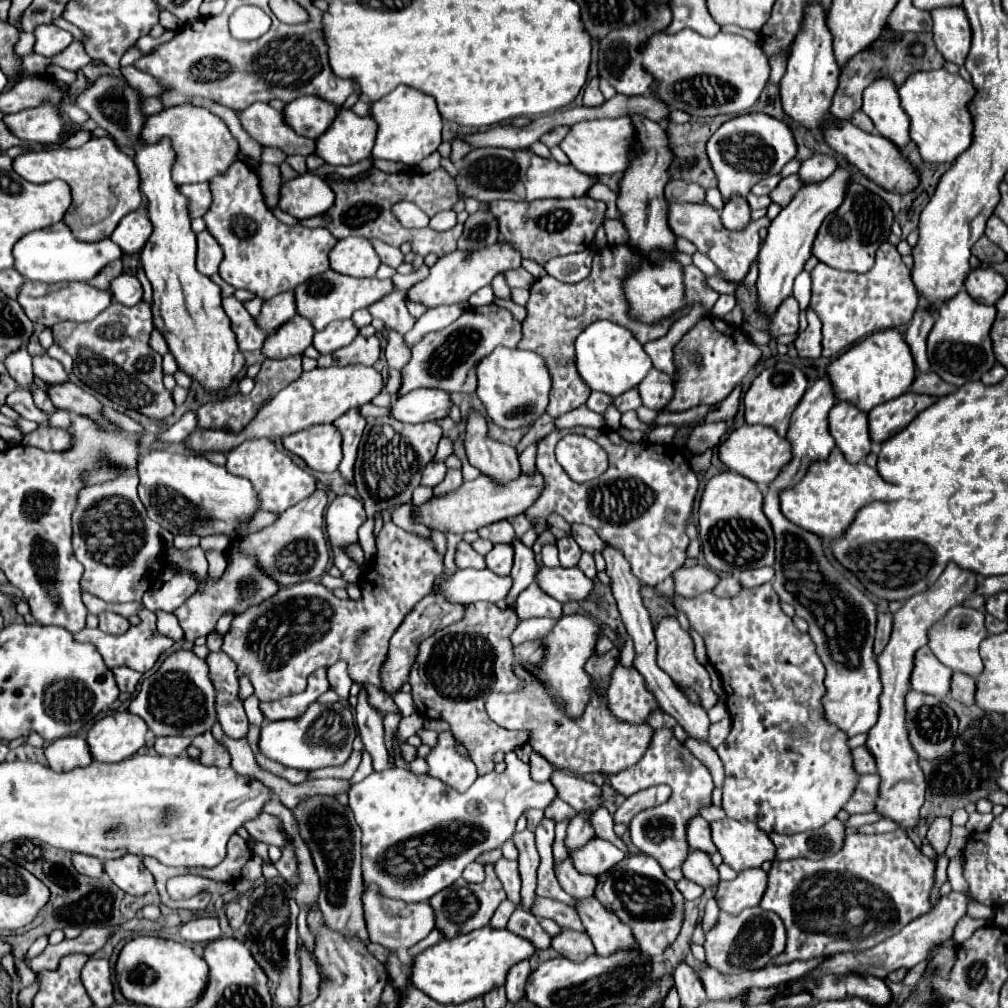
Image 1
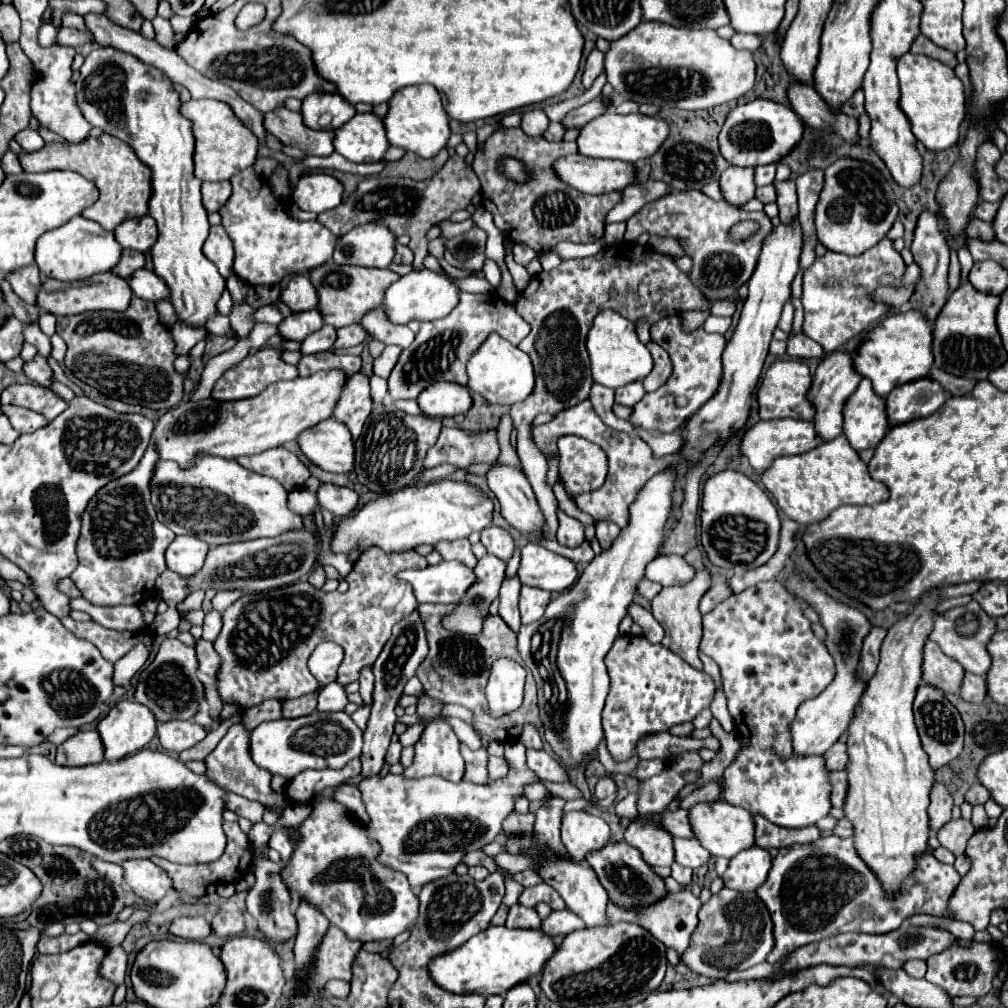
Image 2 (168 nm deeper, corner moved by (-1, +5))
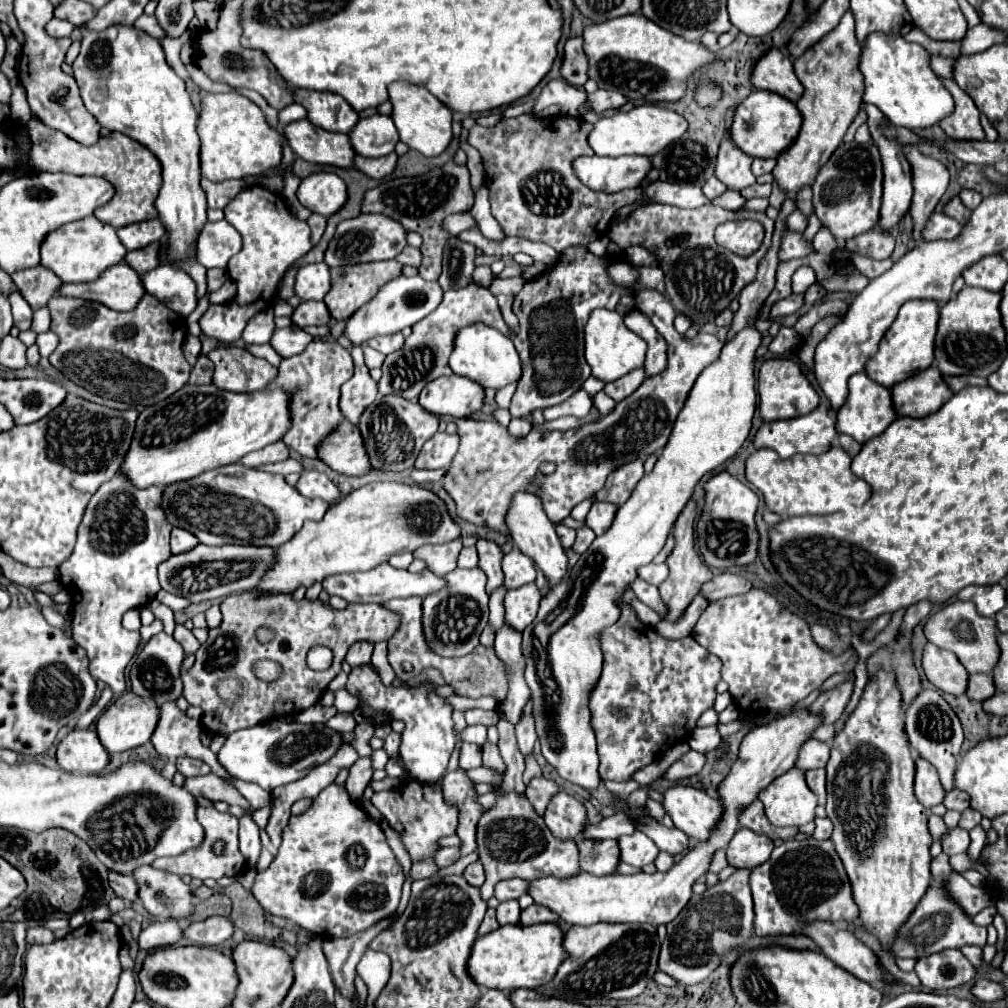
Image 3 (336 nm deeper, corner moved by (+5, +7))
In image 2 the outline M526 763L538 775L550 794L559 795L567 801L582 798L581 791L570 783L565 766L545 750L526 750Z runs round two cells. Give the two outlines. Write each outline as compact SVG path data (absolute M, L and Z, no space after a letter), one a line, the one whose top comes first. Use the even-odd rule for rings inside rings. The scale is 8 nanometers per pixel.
M526 750L526 763L540 780L570 782L565 766L545 750Z
M540 780L540 782L545 785L548 791L550 791L550 794L559 795L559 797L565 799L566 802L582 798L581 791L570 782L547 782L544 780Z

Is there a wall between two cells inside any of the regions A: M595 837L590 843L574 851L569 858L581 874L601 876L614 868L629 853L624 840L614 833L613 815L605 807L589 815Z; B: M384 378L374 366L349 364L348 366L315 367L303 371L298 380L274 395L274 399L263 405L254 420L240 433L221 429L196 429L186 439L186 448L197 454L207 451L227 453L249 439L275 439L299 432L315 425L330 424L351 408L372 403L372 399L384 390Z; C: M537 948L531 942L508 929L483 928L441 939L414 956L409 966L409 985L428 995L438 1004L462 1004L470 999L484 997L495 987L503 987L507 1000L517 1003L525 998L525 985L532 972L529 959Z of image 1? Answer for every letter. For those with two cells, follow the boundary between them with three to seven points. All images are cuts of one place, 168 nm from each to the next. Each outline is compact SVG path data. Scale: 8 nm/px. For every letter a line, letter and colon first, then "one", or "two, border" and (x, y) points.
A: two, border (595, 837), (606, 839), (626, 854)
B: one
C: two, border (528, 959), (518, 961), (505, 974), (504, 983), (501, 985)

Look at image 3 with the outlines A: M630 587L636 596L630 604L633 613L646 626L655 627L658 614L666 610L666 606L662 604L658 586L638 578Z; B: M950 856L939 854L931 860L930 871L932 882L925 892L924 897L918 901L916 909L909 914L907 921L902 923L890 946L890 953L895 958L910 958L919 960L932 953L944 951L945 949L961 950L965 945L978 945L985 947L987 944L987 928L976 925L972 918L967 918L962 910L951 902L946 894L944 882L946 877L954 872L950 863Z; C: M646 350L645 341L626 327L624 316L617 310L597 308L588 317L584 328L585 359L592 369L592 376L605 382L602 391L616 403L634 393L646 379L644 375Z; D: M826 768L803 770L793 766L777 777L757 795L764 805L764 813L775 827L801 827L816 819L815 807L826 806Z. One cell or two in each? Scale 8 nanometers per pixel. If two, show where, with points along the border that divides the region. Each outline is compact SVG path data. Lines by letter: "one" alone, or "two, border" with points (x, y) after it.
A: two, border (635, 598), (650, 606), (657, 614)
B: one
C: two, border (643, 368), (640, 367), (632, 370), (605, 384)
D: two, border (806, 770), (804, 773), (806, 784), (817, 798), (818, 804)

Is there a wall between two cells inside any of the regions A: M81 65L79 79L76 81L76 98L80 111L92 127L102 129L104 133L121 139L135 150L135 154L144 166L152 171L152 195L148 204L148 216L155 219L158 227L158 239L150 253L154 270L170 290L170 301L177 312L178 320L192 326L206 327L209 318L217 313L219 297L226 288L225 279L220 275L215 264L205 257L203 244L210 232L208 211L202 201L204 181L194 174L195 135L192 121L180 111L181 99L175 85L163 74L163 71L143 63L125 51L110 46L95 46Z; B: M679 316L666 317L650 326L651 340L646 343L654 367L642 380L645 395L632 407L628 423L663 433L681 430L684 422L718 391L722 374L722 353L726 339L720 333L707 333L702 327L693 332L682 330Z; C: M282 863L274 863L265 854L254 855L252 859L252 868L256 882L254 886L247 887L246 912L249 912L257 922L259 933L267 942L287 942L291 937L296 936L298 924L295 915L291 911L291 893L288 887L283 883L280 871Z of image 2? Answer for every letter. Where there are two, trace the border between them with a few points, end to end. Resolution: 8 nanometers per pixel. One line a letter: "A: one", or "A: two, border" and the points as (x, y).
A: one
B: two, border (651, 340), (667, 352), (671, 371), (662, 385), (645, 392)
C: one

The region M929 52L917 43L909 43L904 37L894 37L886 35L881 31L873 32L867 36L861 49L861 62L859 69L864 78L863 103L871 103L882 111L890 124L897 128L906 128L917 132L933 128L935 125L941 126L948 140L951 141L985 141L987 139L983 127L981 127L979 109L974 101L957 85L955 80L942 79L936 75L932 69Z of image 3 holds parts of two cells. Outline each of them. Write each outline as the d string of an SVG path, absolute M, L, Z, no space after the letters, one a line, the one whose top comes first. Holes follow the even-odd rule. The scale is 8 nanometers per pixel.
M881 31L869 34L861 49L859 65L865 85L863 103L871 103L878 107L890 124L897 128L906 128L914 132L933 128L940 121L952 116L955 109L954 99L947 91L942 78L933 71L931 57L932 55L921 45L909 43L904 37L889 36Z
M942 79L943 84L954 99L954 112L952 116L939 122L942 132L951 141L985 141L987 139L981 127L979 109L974 101L957 85L955 80Z

